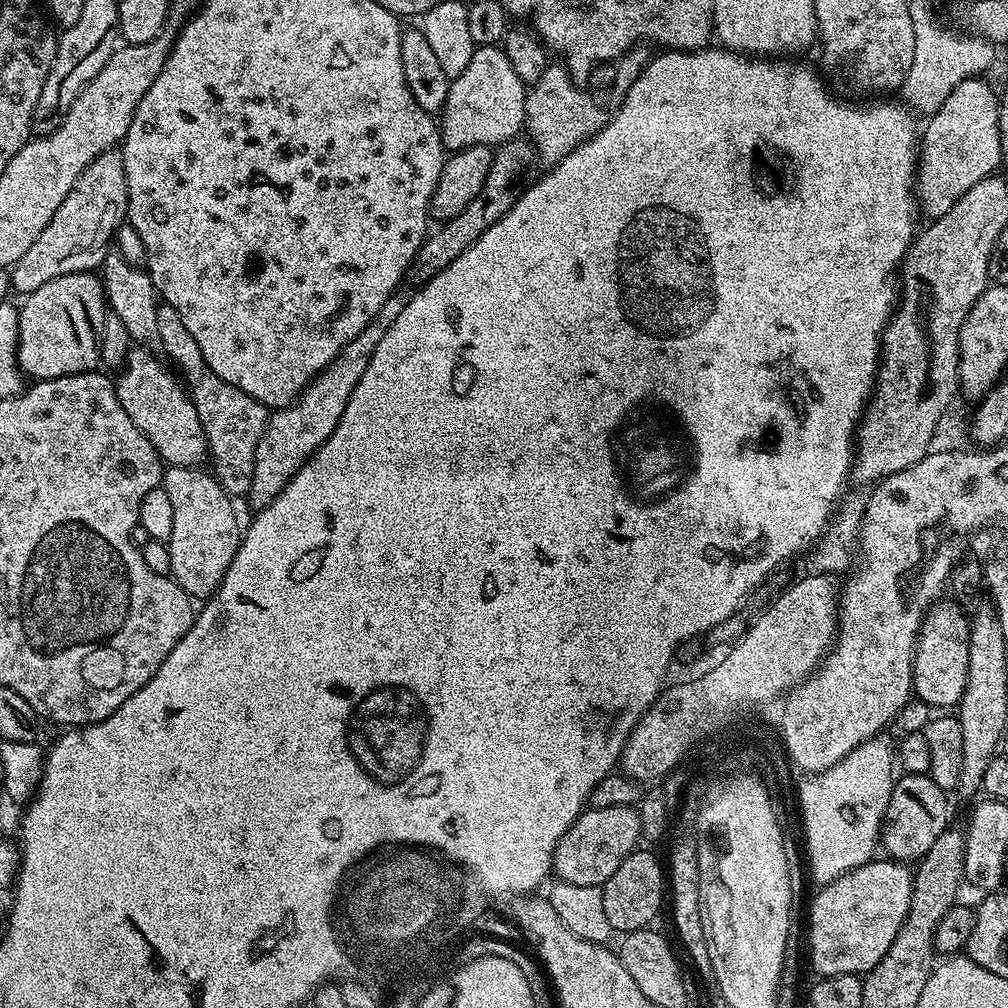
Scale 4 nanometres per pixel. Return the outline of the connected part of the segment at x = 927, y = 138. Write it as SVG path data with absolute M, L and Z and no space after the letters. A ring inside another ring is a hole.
M973 78L966 82L958 82L954 90L950 90L950 98L942 102L940 109L927 117L928 125L923 125L922 139L918 144L918 175L915 189L918 193L918 208L928 218L946 214L970 186L978 186L986 177L993 175L998 166L1001 167L1002 146L1000 145L1000 101L997 89L991 88L984 78Z

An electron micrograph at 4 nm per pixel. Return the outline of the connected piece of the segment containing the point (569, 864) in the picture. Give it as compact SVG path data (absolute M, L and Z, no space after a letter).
M626 805L607 806L606 809L589 807L562 834L552 855L552 872L563 883L574 886L601 887L622 866L630 853L637 851L642 837L640 816L635 807Z

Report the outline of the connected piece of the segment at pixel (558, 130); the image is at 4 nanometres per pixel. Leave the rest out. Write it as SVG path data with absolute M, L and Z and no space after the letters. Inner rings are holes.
M633 46L615 61L616 73L612 76L612 85L605 92L592 93L579 88L576 85L579 83L563 63L552 62L546 70L542 70L542 78L538 78L538 82L527 89L524 97L524 118L527 135L535 144L545 167L549 168L560 162L595 132L600 132L606 122L610 122L610 118L626 98L630 86L634 86L640 71L649 62L650 52L644 48L647 47Z

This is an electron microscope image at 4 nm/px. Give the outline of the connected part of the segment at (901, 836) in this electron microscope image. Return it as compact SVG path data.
M904 774L893 783L890 806L886 806L884 826L880 830L880 844L889 857L901 862L918 862L934 846L938 834L950 826L949 797L932 781L931 776Z

